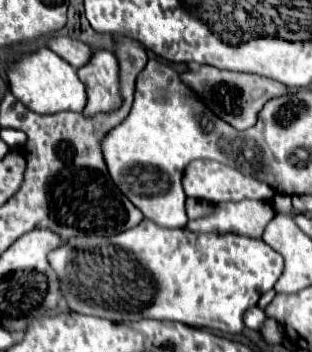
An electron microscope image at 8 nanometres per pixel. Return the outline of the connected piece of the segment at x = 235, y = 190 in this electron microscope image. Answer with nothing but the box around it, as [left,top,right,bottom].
[183,160,293,212]

